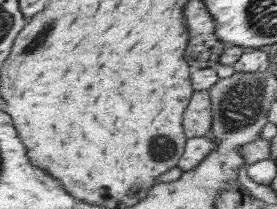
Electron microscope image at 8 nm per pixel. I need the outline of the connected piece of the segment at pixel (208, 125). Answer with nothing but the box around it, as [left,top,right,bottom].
[184,90,213,139]

